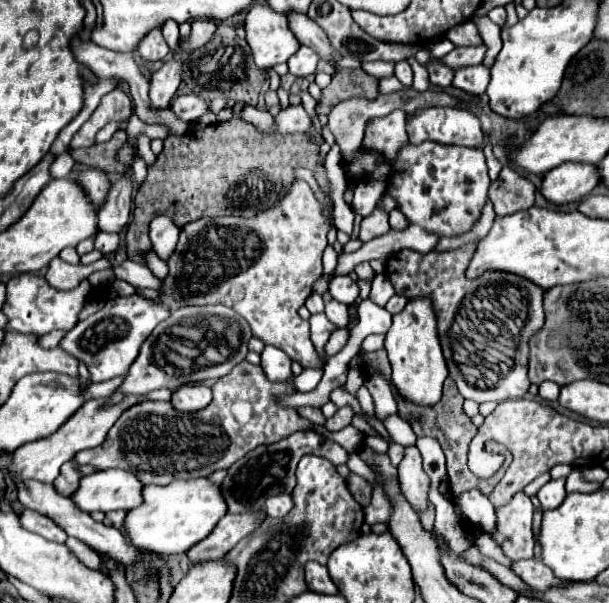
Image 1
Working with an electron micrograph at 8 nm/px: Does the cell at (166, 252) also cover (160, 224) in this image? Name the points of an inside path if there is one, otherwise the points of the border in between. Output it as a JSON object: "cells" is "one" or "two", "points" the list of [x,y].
{"cells":"one","points":[[153,237]]}

